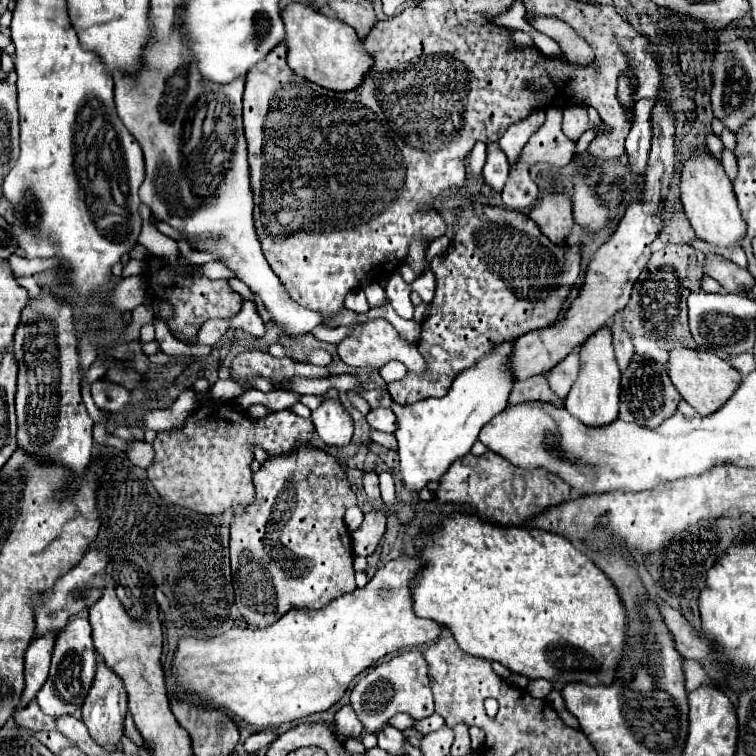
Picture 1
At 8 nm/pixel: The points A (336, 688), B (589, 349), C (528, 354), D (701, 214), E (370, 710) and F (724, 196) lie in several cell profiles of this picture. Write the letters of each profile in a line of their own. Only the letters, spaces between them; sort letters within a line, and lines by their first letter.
A
B
C
D F
E

